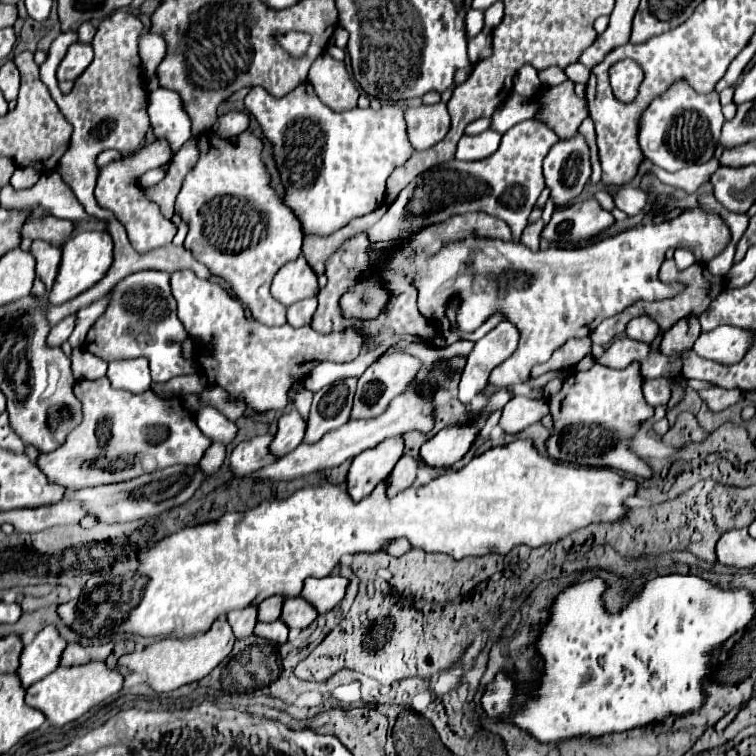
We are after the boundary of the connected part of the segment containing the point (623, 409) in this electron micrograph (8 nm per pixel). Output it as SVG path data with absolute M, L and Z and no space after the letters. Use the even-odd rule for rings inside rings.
M630 363L626 369L610 369L594 365L590 371L576 371L564 379L564 387L556 397L550 397L550 415L554 417L554 435L548 439L548 453L554 461L588 465L588 467L612 467L632 473L636 477L650 477L652 469L628 451L626 439L630 439L640 421L654 415L642 393L642 373L638 363Z

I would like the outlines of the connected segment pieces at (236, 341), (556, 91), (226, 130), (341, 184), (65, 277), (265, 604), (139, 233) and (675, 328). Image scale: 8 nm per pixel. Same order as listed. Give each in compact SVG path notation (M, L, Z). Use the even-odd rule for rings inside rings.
M188 269L172 273L170 285L178 301L178 319L188 335L202 343L214 343L214 353L208 355L200 351L196 361L200 371L208 377L208 383L224 387L230 395L244 395L248 407L258 413L284 409L288 405L288 391L294 377L308 375L320 361L352 361L364 345L364 339L354 331L322 335L312 327L294 329L288 323L282 327L266 327L258 321L250 321L246 319L242 305L232 299L226 289L218 283L196 277Z
M566 79L560 85L546 87L540 97L542 109L538 109L534 119L550 125L560 139L574 137L582 119L588 117L588 105L582 105L582 99L576 97L574 83Z
M238 111L226 113L224 117L220 117L216 121L216 125L212 129L214 129L214 133L220 133L222 139L228 139L232 135L240 135L240 133L244 133L248 129L248 115L238 113Z
M302 83L284 97L274 97L262 87L252 87L244 99L244 107L256 117L264 137L272 143L276 169L284 187L282 201L294 211L306 235L328 237L330 233L348 225L352 219L372 213L384 201L386 179L390 173L396 167L406 165L406 161L414 155L414 147L406 137L404 111L398 105L382 105L378 111L356 107L336 113L318 99L310 83Z
M84 231L84 233L74 235L70 241L66 241L66 245L62 249L62 261L60 261L56 283L50 291L50 303L62 305L62 303L74 299L76 295L80 295L82 291L90 289L94 283L98 283L104 277L104 273L110 269L110 265L112 265L112 237L110 237L110 233Z
M274 595L274 597L264 599L258 605L258 621L260 623L272 623L272 621L276 621L280 617L282 603L284 603L284 597L280 597L280 595Z
M156 139L152 145L140 149L136 155L128 155L122 161L114 161L114 163L102 167L98 173L96 201L100 207L112 211L116 215L116 219L126 227L128 239L134 245L134 249L138 249L138 253L146 253L150 249L158 249L162 245L168 245L168 243L172 243L172 239L176 235L176 225L172 221L166 221L160 215L158 205L148 201L138 187L138 177L142 173L156 169L156 167L162 167L170 159L172 159L172 151L170 151L168 143L162 139ZM130 185L136 185L138 191L134 191Z
M684 317L682 321L674 323L674 325L664 333L660 351L662 351L664 355L680 355L680 353L688 351L688 349L694 345L694 341L698 339L698 335L700 335L698 317Z

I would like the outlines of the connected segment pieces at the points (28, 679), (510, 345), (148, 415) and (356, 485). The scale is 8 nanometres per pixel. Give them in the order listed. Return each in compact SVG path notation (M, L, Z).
M54 625L44 627L34 637L34 641L22 649L20 669L16 671L22 685L28 689L36 681L50 675L58 667L64 647L66 647L66 641L56 633Z
M502 321L486 337L476 341L474 351L468 355L468 363L460 381L458 399L464 405L472 403L474 397L480 397L484 393L490 371L514 353L518 347L518 337L518 329L514 329L510 321Z
M108 377L78 381L74 391L84 407L82 425L66 437L64 445L50 453L40 453L38 457L38 467L48 479L66 489L74 491L104 483L130 481L144 473L162 471L170 465L198 465L204 451L212 445L196 425L196 419L184 411L180 397L162 399L152 391L130 393L112 389Z
M392 437L382 441L374 449L356 455L346 475L346 485L348 485L346 491L350 493L350 497L354 501L360 501L366 495L370 495L374 487L390 475L402 453L404 453L402 437Z

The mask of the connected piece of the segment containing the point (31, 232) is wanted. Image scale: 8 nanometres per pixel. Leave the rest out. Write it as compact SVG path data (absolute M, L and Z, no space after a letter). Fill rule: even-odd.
M30 213L26 225L22 227L22 239L28 237L32 241L44 239L52 245L62 245L74 231L74 223L68 219L58 219L52 215L34 215Z

